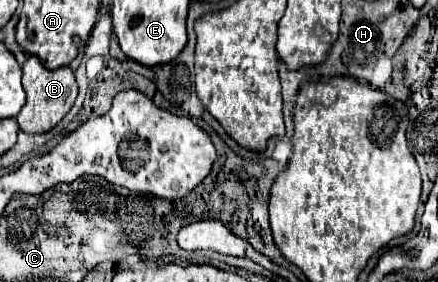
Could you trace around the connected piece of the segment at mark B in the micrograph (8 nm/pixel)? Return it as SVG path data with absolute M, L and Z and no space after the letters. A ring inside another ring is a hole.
M28 57L26 63L22 65L22 85L28 95L26 105L20 109L16 115L18 125L24 133L46 133L50 131L56 123L64 119L64 115L72 109L76 101L76 79L70 67L60 67L60 69L46 69L38 57Z

